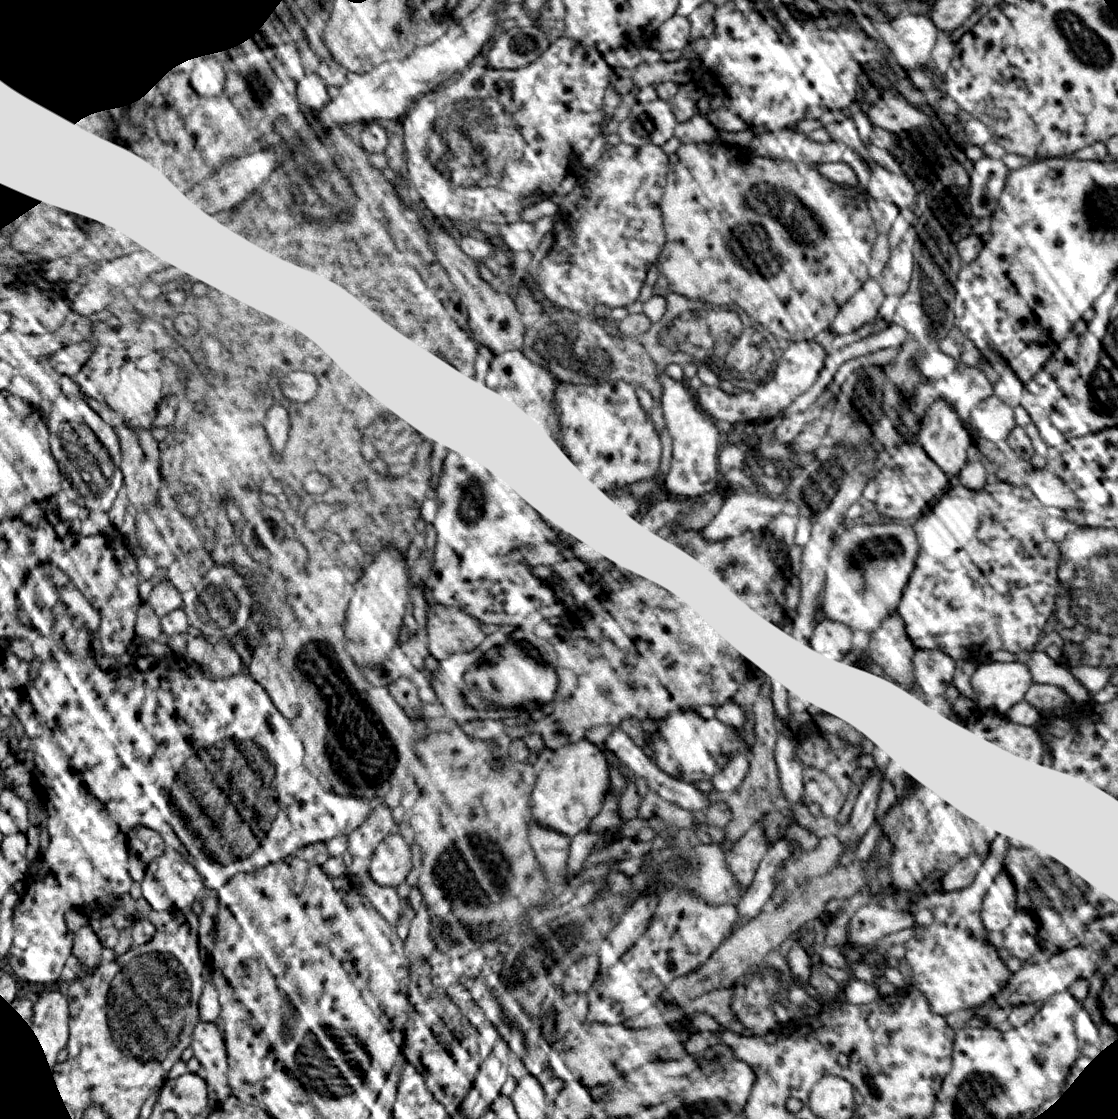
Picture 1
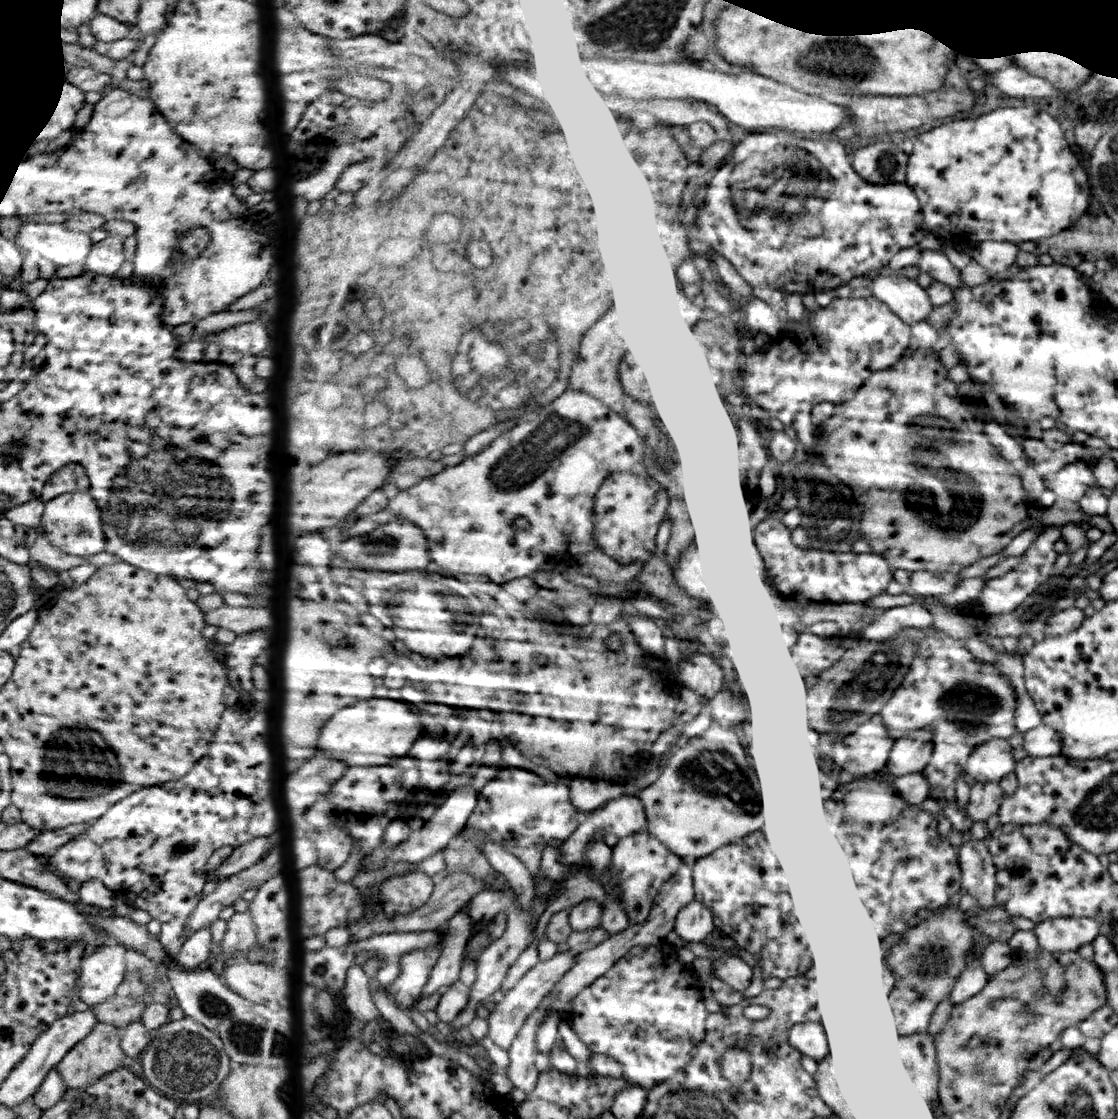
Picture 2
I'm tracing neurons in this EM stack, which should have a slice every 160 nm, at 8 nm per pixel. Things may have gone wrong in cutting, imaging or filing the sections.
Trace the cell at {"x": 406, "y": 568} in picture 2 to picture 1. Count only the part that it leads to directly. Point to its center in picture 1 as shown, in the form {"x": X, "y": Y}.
{"x": 451, "y": 629}

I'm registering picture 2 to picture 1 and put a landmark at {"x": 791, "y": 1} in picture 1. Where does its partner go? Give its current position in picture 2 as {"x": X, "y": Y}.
{"x": 1116, "y": 318}

